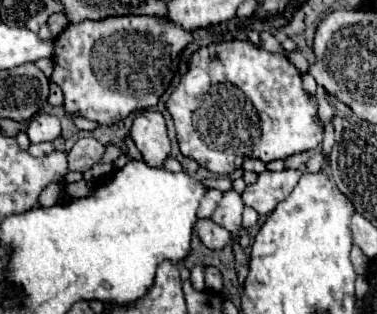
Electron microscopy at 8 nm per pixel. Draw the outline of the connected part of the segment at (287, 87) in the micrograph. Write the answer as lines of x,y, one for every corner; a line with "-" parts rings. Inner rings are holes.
239,38
213,42
193,52
187,72
181,76
179,86
173,90
165,106
175,122
181,154
193,158
199,166
213,174
231,174
235,168
241,168
247,158
263,162
279,158
285,160
293,154
319,148
323,140
321,126
313,122
313,116
317,114
317,100
307,96
303,90
297,68
287,60
287,56
271,54
-
211,56
217,56
217,62
211,62

